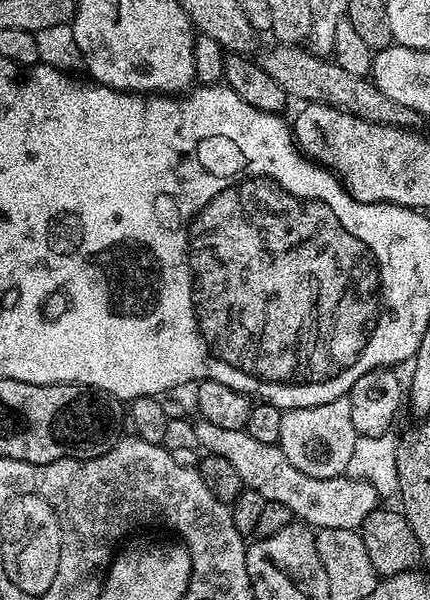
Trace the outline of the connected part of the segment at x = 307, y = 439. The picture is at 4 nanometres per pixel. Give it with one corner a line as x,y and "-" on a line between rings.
345,397
312,408
283,410
277,446
284,452
284,456
288,456
288,464
300,468
304,476
340,478
346,473
352,448
358,438
359,434
352,424
352,404
349,397

